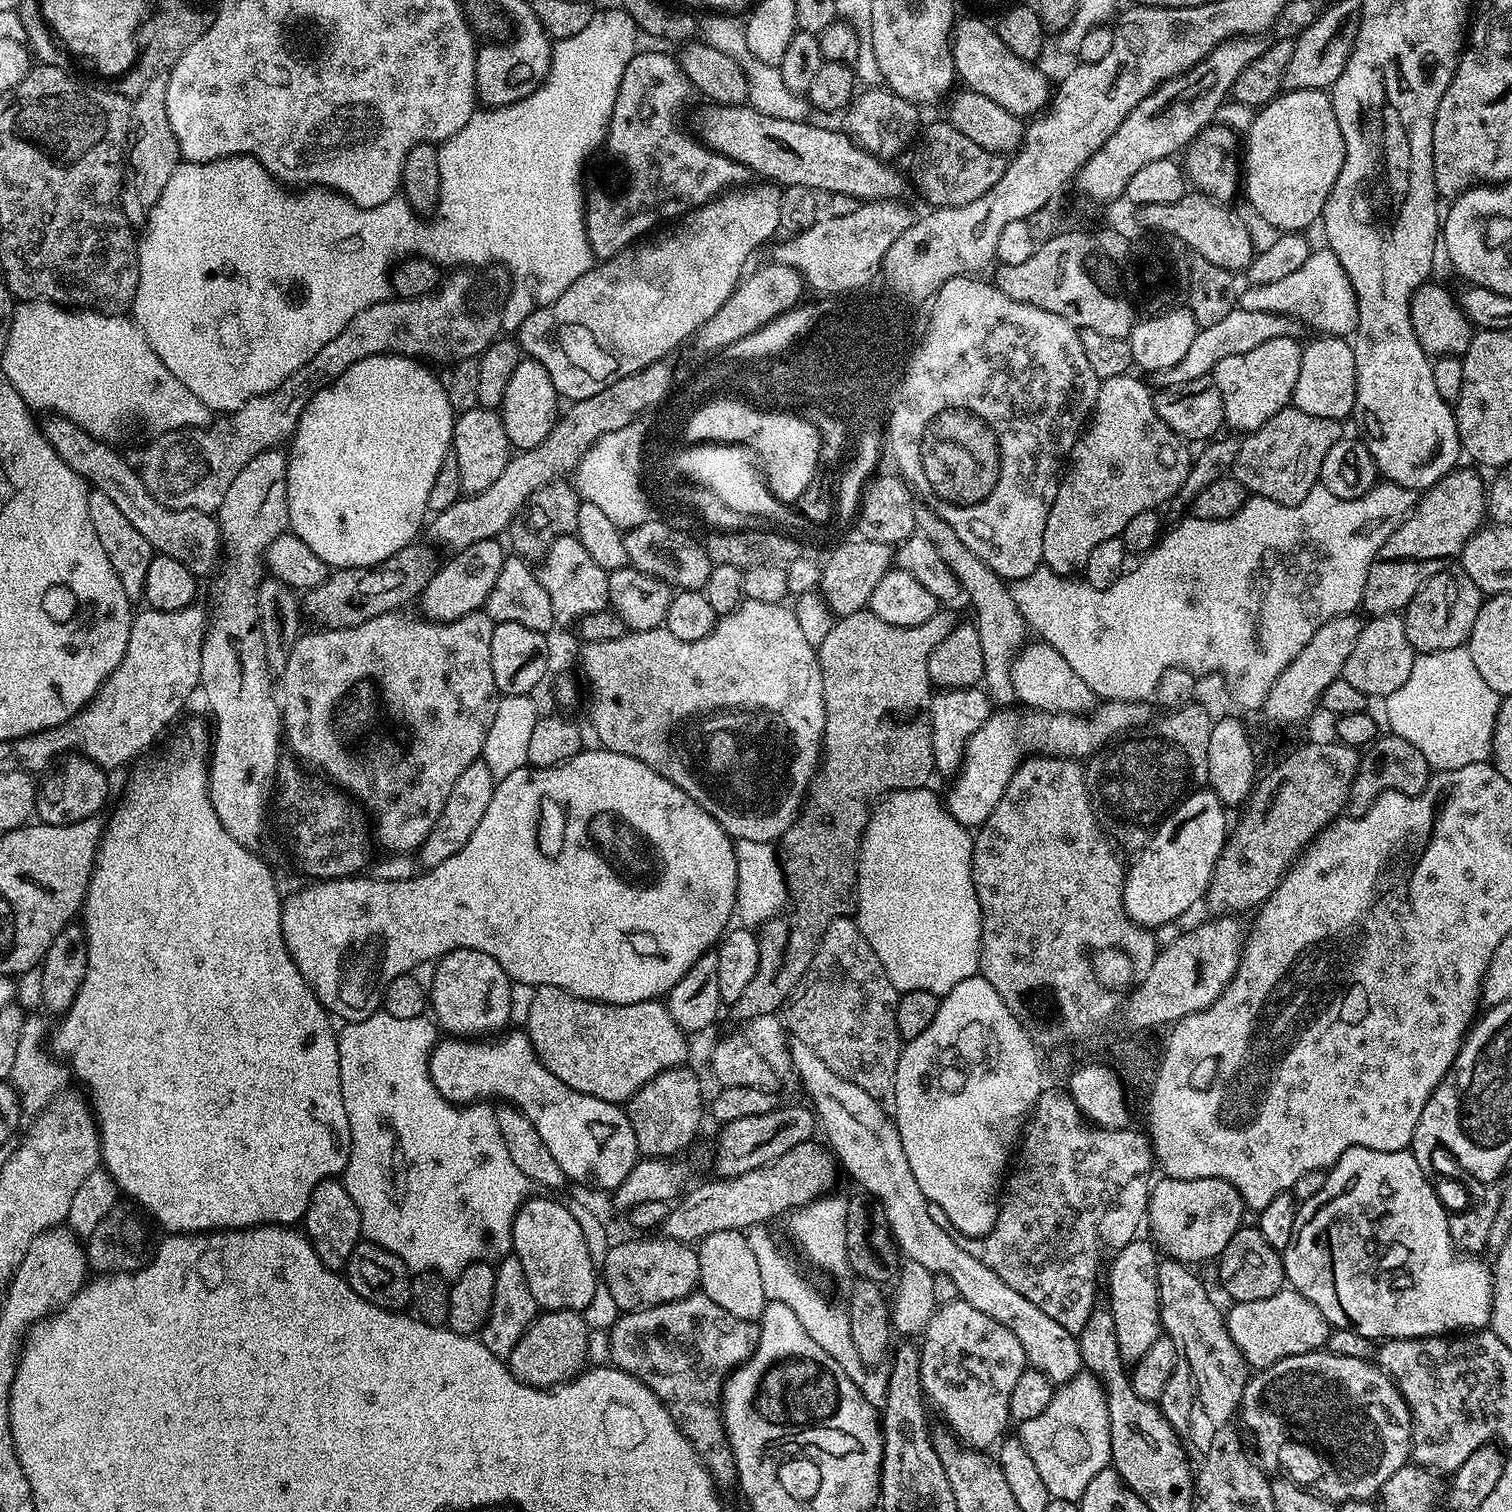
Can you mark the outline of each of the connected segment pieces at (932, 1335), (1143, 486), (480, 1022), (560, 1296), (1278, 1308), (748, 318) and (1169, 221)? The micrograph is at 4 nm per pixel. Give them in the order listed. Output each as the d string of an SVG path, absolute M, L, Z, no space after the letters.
M959 1298L939 1305L922 1333L920 1387L931 1407L933 1404L948 1419L947 1427L969 1448L991 1449L991 1444L995 1445L1005 1435L1003 1432L1010 1425L1010 1394L1027 1367L1029 1363L1022 1350L1022 1342L1018 1342L1018 1338L1006 1330L1002 1322L994 1322L994 1318Z
M1132 375L1100 381L1096 407L1072 447L1054 506L1050 506L1046 530L1042 530L1042 564L1062 578L1075 577L1086 566L1086 558L1090 558L1094 546L1098 546L1098 542L1106 542L1106 538L1123 534L1126 522L1130 522L1134 514L1151 512L1167 505L1168 499L1178 491L1182 482L1186 482L1188 467L1192 465L1189 445L1174 430L1170 430L1162 418L1158 418L1158 410L1154 410L1152 401L1153 389L1148 389L1139 380L1139 375Z
M459 948L441 956L435 961L434 968L436 973L432 976L432 988L430 984L430 1012L435 1023L443 1031L444 1028L448 1031L445 1033L449 1037L488 1038L509 1027L514 984L502 966L490 958L490 954Z
M536 1194L521 1204L512 1223L512 1252L518 1258L518 1262L522 1262L522 1270L526 1270L526 1282L530 1282L530 1294L534 1294L536 1303L541 1309L549 1312L566 1310L567 1312L583 1313L584 1308L590 1306L590 1298L594 1298L594 1290L598 1283L598 1268L597 1265L592 1263L590 1250L586 1250L586 1238L582 1238L582 1226L578 1226L574 1214L570 1214L570 1210L566 1210L566 1206L559 1199L547 1200L546 1197Z
M1290 1286L1283 1287L1270 1298L1233 1303L1231 1307L1226 1312L1228 1333L1244 1355L1244 1363L1249 1369L1269 1368L1282 1358L1315 1352L1328 1343L1330 1326L1326 1318L1322 1318L1318 1306L1302 1298L1302 1294L1298 1294Z
M768 262L765 268L757 272L749 271L737 284L726 302L722 302L722 310L714 314L695 334L694 345L700 352L716 352L719 348L731 349L739 339L754 334L760 327L766 326L776 316L790 311L801 303L800 288L802 281L798 270L785 264Z
M1186 194L1178 202L1170 202L1166 206L1143 206L1139 209L1140 224L1148 228L1149 233L1165 232L1178 238L1195 255L1206 258L1206 262L1214 262L1214 266L1222 266L1229 270L1246 270L1254 255L1252 248L1252 232L1244 225L1244 220L1227 203L1212 200L1206 195Z

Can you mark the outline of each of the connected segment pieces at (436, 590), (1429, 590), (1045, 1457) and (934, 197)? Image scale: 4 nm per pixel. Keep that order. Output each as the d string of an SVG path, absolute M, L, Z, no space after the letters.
M499 539L474 542L474 546L466 546L466 550L448 558L444 568L437 567L418 597L419 611L427 619L437 622L457 620L471 612L481 611L490 590L494 590L494 582L498 582L498 574L502 574L506 548L504 552L500 543Z
M1445 570L1427 580L1402 613L1406 638L1410 638L1410 646L1417 653L1450 650L1468 643L1474 630L1474 618L1478 618L1482 594L1463 570L1455 571Z
M1081 1370L1077 1376L1070 1378L1065 1384L1059 1385L1050 1398L1050 1406L1038 1414L1038 1418L1030 1418L1019 1425L1018 1438L1026 1446L1030 1458L1034 1458L1034 1466L1038 1466L1038 1474L1042 1474L1042 1482L1046 1482L1046 1490L1054 1500L1080 1501L1086 1486L1103 1468L1112 1462L1110 1446L1110 1410L1106 1402L1104 1385L1095 1372Z
M940 118L937 124L923 125L911 154L911 183L913 180L920 187L921 194L929 200L932 208L966 206L966 202L982 198L982 194L986 194L986 190L998 182L1006 167L1005 157L1001 153L982 150L978 142L970 142L966 134L959 132L944 118Z

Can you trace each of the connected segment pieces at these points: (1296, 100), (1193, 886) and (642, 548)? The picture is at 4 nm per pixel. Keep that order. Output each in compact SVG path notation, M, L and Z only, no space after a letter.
M1323 88L1281 91L1257 111L1245 140L1242 192L1248 195L1253 210L1280 234L1304 232L1315 220L1317 223L1323 217L1326 198L1334 190L1334 182L1338 182L1344 161L1344 139L1342 130L1338 130L1338 118L1334 118L1331 95Z
M1211 790L1191 792L1185 796L1167 816L1156 825L1151 840L1140 849L1136 860L1127 869L1124 878L1124 909L1128 917L1140 927L1155 930L1162 924L1179 921L1183 912L1188 912L1196 903L1205 899L1208 883L1212 880L1212 871L1218 862L1224 842L1228 839L1230 820L1226 806Z
M649 518L623 533L624 553L631 567L642 574L656 576L673 589L695 592L703 589L711 574L713 564L707 557L705 545L694 537L687 536L680 528L671 528L664 520Z

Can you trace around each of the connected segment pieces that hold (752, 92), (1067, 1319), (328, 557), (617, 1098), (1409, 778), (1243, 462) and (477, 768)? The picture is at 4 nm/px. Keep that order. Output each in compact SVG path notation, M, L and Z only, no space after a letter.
M713 13L703 18L700 22L700 36L703 43L720 50L722 54L729 55L730 58L734 58L743 67L743 72L747 75L747 101L751 107L758 109L762 114L774 118L783 118L787 121L802 120L809 115L807 112L810 112L810 106L807 99L803 95L790 91L782 79L779 65L759 62L751 54L749 46L746 45L743 21L737 15Z
M1041 1091L1040 1097L1036 1100L1036 1107L1032 1109L1032 1115L1022 1133L1022 1139L1018 1144L1018 1155L1014 1160L1014 1167L1010 1172L1010 1184L1012 1180L1012 1189L1008 1192L1008 1201L1005 1199L1000 1205L1000 1213L996 1219L996 1224L987 1236L979 1238L968 1238L963 1241L964 1249L970 1254L974 1254L974 1258L978 1258L986 1266L990 1266L990 1270L994 1270L994 1274L998 1274L998 1278L1002 1278L1002 1282L1006 1282L1006 1286L1014 1286L1014 1290L1018 1290L1018 1294L1022 1294L1022 1298L1026 1298L1029 1302L1034 1302L1034 1306L1038 1306L1038 1310L1043 1310L1045 1314L1050 1314L1050 1318L1054 1318L1054 1322L1058 1322L1058 1326L1062 1326L1066 1330L1070 1330L1074 1334L1078 1334L1082 1330L1082 1326L1086 1326L1086 1322L1090 1318L1092 1309L1097 1307L1096 1300L1096 1279L1101 1279L1102 1266L1100 1270L1100 1251L1103 1250L1104 1244L1109 1244L1112 1250L1121 1248L1123 1244L1129 1244L1132 1240L1137 1239L1136 1232L1146 1220L1148 1211L1148 1197L1150 1195L1150 1179L1152 1168L1154 1172L1154 1153L1152 1150L1151 1139L1143 1131L1135 1132L1132 1126L1126 1128L1097 1128L1090 1126L1089 1121L1085 1120L1084 1115L1078 1110L1078 1106L1074 1103L1067 1091L1048 1092Z
M383 352L370 358L362 358L350 365L335 382L316 391L314 398L310 398L306 410L302 410L302 418L290 441L292 449L287 449L286 452L288 458L288 477L286 478L288 522L290 531L298 538L302 538L302 542L306 542L306 546L310 546L310 550L314 550L314 554L318 554L318 558L322 558L322 562L326 562L329 569L369 568L375 564L381 564L383 560L398 554L398 550L402 550L419 537L416 535L420 532L420 523L423 522L424 516L429 515L428 499L430 489L434 486L434 478L452 447L454 423L454 413L446 398L444 380L436 377L431 370L433 371L427 363L411 356L398 356Z
M545 984L533 992L528 1004L528 1041L554 1078L582 1094L623 1105L650 1078L687 1061L689 1037L670 1018L667 1003L597 1004Z
M1391 734L1381 735L1363 749L1360 765L1352 780L1352 789L1348 792L1346 812L1349 816L1364 816L1368 808L1384 792L1401 792L1407 796L1417 796L1428 787L1430 769L1422 750L1410 746L1406 738Z
M1295 406L1283 408L1274 414L1274 418L1270 418L1270 422L1241 439L1231 475L1242 482L1249 493L1265 496L1279 504L1302 502L1302 498L1306 498L1306 494L1317 487L1322 458L1329 453L1330 446L1345 435L1344 427L1339 420L1318 418Z
M482 762L466 766L462 774L450 786L450 798L446 798L446 806L442 806L442 814L438 822L434 822L434 828L426 838L426 842L419 848L420 868L427 870L434 866L442 866L446 858L454 858L466 842L470 842L470 834L482 822L482 814L486 814L486 806L490 806L490 798L494 794L497 781L490 774L490 770Z

